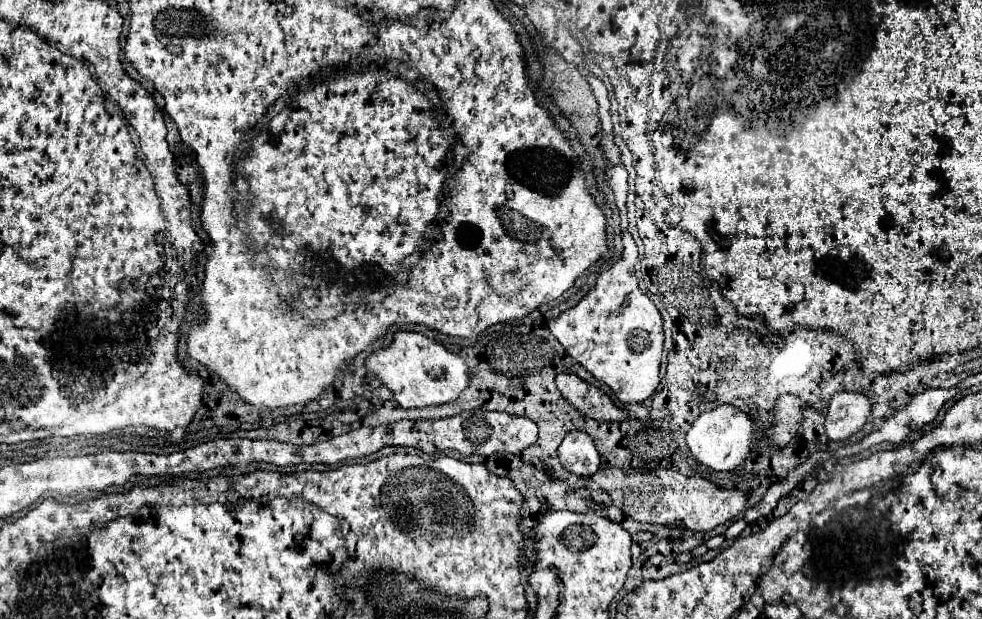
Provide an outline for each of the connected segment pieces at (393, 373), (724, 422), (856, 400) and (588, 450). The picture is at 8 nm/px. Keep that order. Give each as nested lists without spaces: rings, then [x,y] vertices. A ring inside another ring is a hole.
[[[397,332],[391,346],[373,352],[367,358],[367,368],[393,390],[395,402],[401,408],[425,408],[455,402],[471,380],[469,366],[459,354],[449,352],[443,344],[417,332]]]
[[[717,406],[715,410],[703,412],[687,432],[687,444],[699,464],[711,470],[735,470],[755,450],[759,442],[759,428],[755,422],[737,406]]]
[[[837,392],[829,402],[825,416],[825,434],[831,440],[847,440],[859,432],[871,414],[871,402],[857,392]]]
[[[571,430],[559,446],[561,464],[577,476],[593,476],[599,470],[601,458],[593,438],[581,430]]]

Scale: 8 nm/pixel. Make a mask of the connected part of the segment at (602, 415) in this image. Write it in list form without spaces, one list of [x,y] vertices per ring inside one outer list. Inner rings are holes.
[[[557,374],[555,382],[563,398],[589,418],[611,422],[621,422],[629,418],[629,414],[623,408],[615,406],[615,402],[601,388],[583,382],[575,374]]]

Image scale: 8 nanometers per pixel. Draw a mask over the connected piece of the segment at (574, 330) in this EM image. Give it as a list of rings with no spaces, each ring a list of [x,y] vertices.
[[[619,260],[617,264],[613,264],[609,270],[599,274],[597,286],[585,298],[581,298],[577,306],[565,310],[557,320],[549,322],[549,330],[573,360],[577,360],[587,372],[591,372],[597,380],[613,390],[617,400],[621,400],[623,404],[639,404],[646,400],[643,404],[650,406],[652,398],[649,396],[653,396],[653,392],[658,390],[657,386],[663,387],[667,355],[672,347],[664,339],[663,348],[663,327],[664,335],[667,335],[665,330],[671,330],[672,327],[670,316],[659,298],[647,290],[639,268],[636,266],[639,280],[637,286],[633,262]]]

